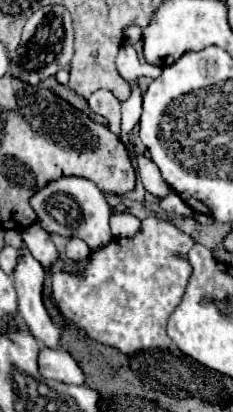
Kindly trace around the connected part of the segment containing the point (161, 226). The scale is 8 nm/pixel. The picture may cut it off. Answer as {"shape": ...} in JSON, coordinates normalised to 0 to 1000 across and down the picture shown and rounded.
{"shape":[[[644,524],[609,534],[609,558],[584,573],[481,578],[464,592],[395,607],[369,650],[326,665],[223,660],[223,646],[197,646],[197,660],[223,670],[232,733],[249,738],[258,757],[335,796],[361,796],[395,825],[489,840],[532,859],[627,845],[721,845],[730,820],[712,811],[712,782],[781,733],[781,718],[815,684],[824,641],[798,631],[798,617],[824,597],[833,583],[798,563],[764,558],[730,534]]]}

